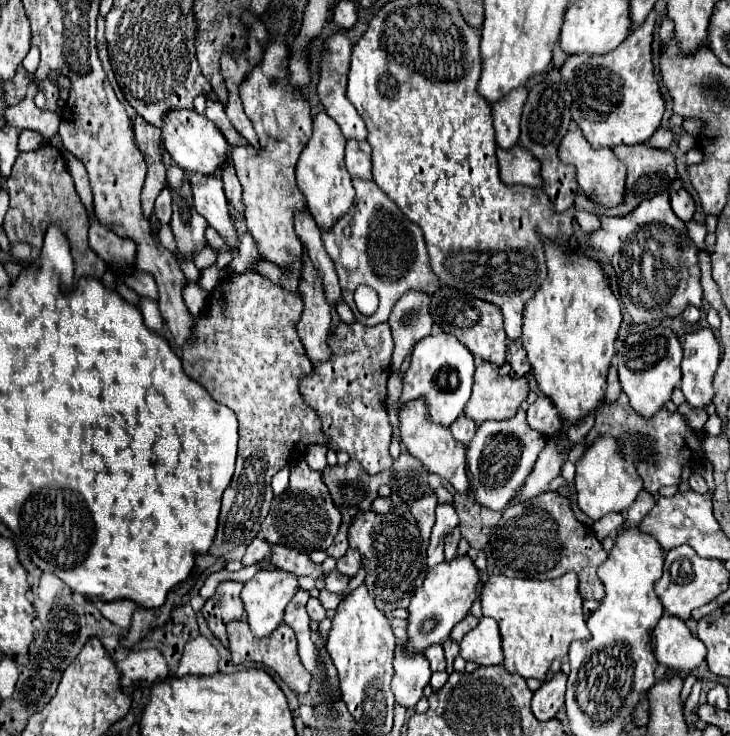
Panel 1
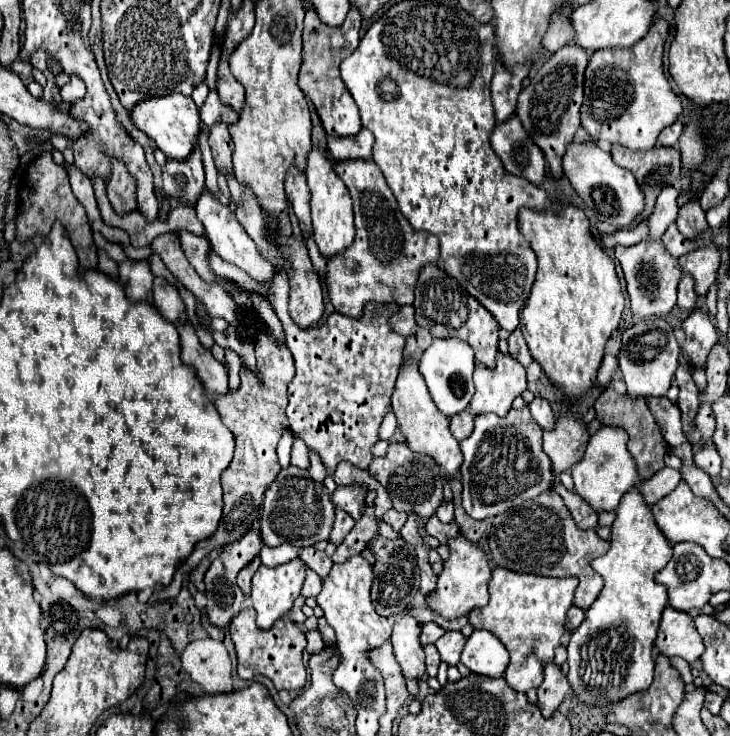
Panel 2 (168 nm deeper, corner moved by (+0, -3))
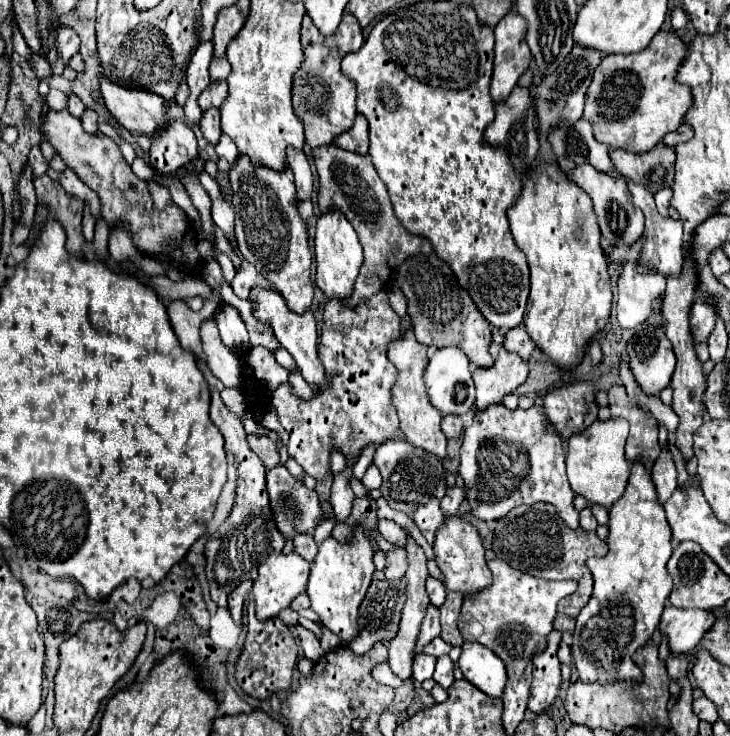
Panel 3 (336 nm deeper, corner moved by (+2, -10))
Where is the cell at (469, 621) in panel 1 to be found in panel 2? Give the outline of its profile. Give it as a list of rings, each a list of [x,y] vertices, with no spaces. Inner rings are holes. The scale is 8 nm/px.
[[[445,631],[445,635],[439,637],[435,645],[437,645],[439,655],[445,663],[457,665],[459,657],[461,657],[461,651],[465,647],[465,641],[467,641],[467,637],[461,631]]]

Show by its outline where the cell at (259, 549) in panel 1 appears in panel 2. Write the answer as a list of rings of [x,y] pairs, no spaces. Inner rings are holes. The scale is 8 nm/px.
[[[255,557],[255,559],[251,561],[251,565],[243,567],[243,569],[239,571],[239,575],[237,575],[237,585],[239,585],[245,593],[249,593],[249,589],[251,589],[251,577],[253,577],[255,571],[259,569],[259,565],[261,565],[261,559]]]

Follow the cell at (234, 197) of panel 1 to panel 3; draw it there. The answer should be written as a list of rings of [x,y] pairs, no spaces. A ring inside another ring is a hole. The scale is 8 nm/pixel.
[[[207,108],[203,112],[203,118],[199,122],[199,128],[203,132],[203,136],[207,138],[207,142],[217,144],[219,136],[221,136],[221,126],[219,126],[219,110],[217,108]]]

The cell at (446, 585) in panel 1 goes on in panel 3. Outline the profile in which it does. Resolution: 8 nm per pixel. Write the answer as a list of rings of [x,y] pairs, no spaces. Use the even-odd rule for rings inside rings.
[[[457,514],[445,516],[441,528],[437,530],[433,550],[435,550],[435,562],[445,576],[447,590],[461,592],[461,594],[473,594],[491,584],[491,572],[485,562],[485,550],[481,544],[481,536],[479,536],[477,528],[471,522],[463,520],[461,516],[457,516]]]

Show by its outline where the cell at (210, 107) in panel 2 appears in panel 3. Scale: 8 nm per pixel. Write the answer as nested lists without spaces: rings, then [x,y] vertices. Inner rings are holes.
[[[217,80],[217,82],[211,82],[209,88],[199,96],[199,106],[201,110],[205,108],[219,108],[219,104],[225,102],[225,96],[227,96],[227,82],[225,80]]]

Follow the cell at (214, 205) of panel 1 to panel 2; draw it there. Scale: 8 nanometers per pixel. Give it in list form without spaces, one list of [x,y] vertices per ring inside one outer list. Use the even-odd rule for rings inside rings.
[[[205,189],[205,191],[201,193],[201,197],[199,197],[199,201],[197,201],[195,211],[197,211],[197,219],[205,225],[205,233],[207,233],[207,237],[209,237],[209,241],[211,241],[211,247],[213,247],[213,253],[215,253],[215,255],[219,255],[219,257],[221,257],[223,261],[227,261],[227,263],[233,263],[233,265],[241,267],[243,271],[247,271],[247,273],[249,273],[253,279],[257,279],[257,281],[269,281],[269,279],[273,277],[275,271],[273,271],[271,263],[261,257],[261,253],[257,251],[255,243],[253,243],[253,239],[251,239],[251,237],[247,235],[247,231],[237,223],[235,213],[231,211],[229,205],[223,205],[209,189]]]

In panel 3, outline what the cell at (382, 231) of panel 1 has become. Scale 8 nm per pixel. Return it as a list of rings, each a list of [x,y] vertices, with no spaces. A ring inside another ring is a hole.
[[[329,144],[313,148],[313,162],[319,174],[319,208],[323,212],[331,210],[343,212],[345,218],[355,228],[355,232],[359,234],[363,246],[365,260],[355,284],[355,292],[349,300],[343,300],[343,304],[357,306],[361,300],[367,300],[373,292],[379,292],[383,286],[387,286],[391,274],[397,270],[397,266],[403,260],[407,260],[417,252],[429,252],[431,242],[403,228],[403,224],[393,212],[389,192],[369,156],[353,154],[335,144]]]

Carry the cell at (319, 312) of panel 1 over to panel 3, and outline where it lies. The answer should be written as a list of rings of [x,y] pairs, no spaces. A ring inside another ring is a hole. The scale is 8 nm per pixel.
[[[239,154],[229,168],[229,178],[233,188],[235,232],[243,258],[281,290],[289,308],[293,308],[297,314],[303,314],[309,310],[313,300],[313,256],[309,248],[307,224],[297,212],[293,172],[289,172],[289,168],[275,172],[265,166],[253,166],[249,156]]]

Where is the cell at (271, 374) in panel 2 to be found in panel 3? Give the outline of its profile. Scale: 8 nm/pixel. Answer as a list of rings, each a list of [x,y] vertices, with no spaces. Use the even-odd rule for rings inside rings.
[[[251,434],[251,436],[247,436],[247,442],[249,442],[249,446],[253,448],[253,452],[261,458],[261,462],[265,464],[267,470],[271,470],[271,468],[275,468],[275,466],[279,464],[277,444],[275,444],[271,438],[267,438],[267,436],[257,438],[255,434]]]

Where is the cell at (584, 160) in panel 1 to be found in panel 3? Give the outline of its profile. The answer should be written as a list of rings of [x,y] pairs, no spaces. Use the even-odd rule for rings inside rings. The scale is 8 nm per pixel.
[[[581,164],[569,172],[569,178],[583,188],[589,198],[593,200],[595,214],[599,218],[601,234],[611,246],[633,246],[641,234],[643,234],[643,212],[633,206],[633,200],[629,200],[629,188],[623,178],[611,178],[603,172],[597,172],[595,168],[589,168],[589,164]]]

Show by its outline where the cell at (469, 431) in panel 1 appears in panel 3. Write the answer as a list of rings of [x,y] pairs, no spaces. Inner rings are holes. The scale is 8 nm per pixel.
[[[447,414],[447,416],[443,416],[441,428],[443,428],[443,434],[451,440],[451,438],[461,436],[461,432],[463,432],[463,422],[461,422],[461,418],[455,416],[455,414]]]

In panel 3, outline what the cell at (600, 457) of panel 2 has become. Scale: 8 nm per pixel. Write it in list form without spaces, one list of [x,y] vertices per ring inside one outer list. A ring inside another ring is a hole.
[[[609,418],[603,422],[595,420],[589,428],[573,434],[567,440],[567,478],[571,490],[579,496],[585,496],[589,504],[603,504],[609,508],[623,496],[631,474],[631,464],[625,458],[627,434],[629,422],[625,418]]]

